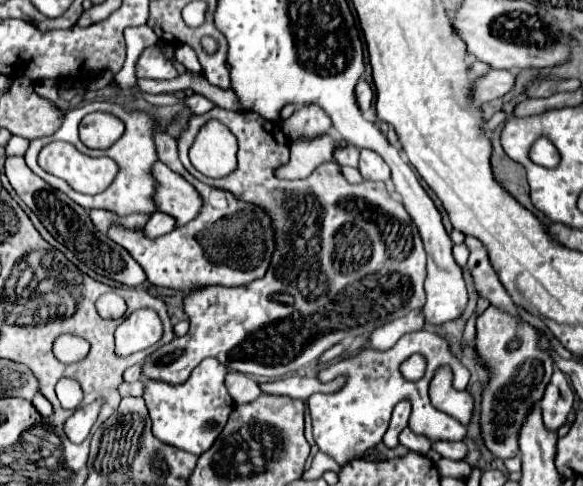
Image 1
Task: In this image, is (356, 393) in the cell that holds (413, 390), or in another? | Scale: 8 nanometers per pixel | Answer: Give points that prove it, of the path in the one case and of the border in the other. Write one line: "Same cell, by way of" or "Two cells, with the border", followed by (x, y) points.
Same cell, by way of (364, 399)

